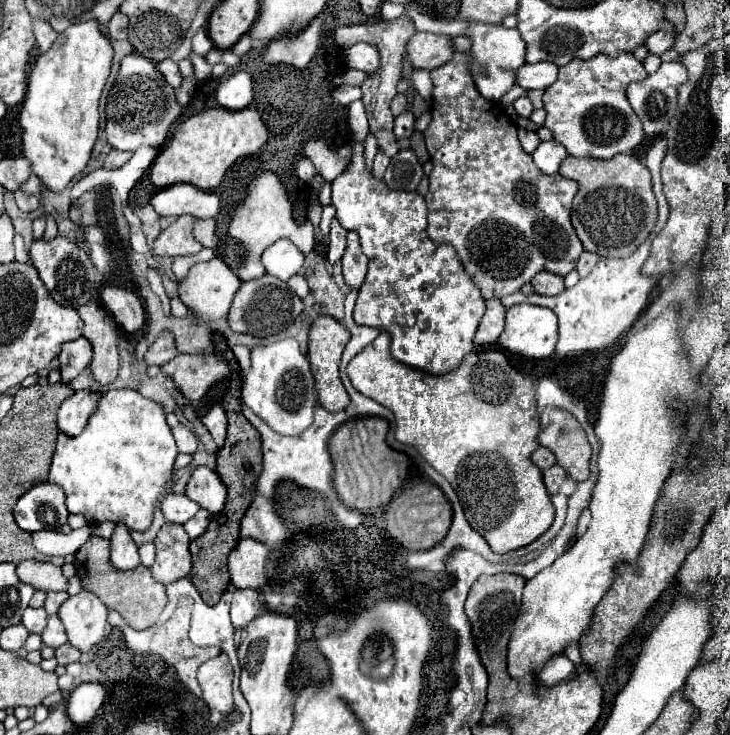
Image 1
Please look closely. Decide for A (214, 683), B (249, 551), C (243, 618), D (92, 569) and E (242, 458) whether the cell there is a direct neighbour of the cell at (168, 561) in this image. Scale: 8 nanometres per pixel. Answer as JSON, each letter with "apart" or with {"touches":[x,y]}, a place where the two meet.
{"A":"apart","B":"apart","C":"apart","D":{"touches":[153,576]},"E":{"touches":[191,558]}}

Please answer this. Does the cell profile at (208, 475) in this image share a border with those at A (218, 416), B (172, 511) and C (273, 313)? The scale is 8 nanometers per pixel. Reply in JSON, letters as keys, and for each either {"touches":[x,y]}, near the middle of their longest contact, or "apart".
{"A":"apart","B":{"touches":[192,500]},"C":"apart"}

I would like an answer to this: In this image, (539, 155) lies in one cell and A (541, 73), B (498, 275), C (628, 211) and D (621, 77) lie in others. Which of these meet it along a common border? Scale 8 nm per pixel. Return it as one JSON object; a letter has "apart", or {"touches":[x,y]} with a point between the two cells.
{"A":"apart","B":{"touches":[539,168]},"C":{"touches":[561,162]},"D":{"touches":[561,144]}}

